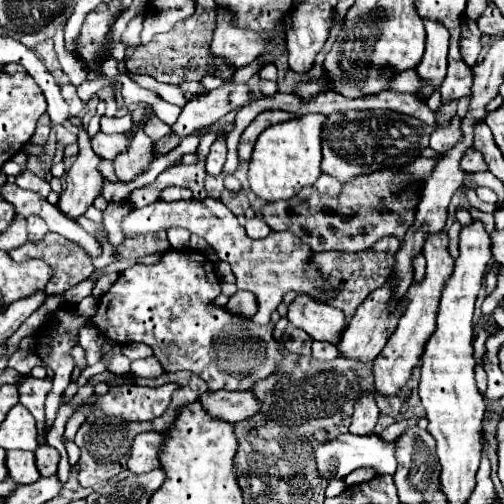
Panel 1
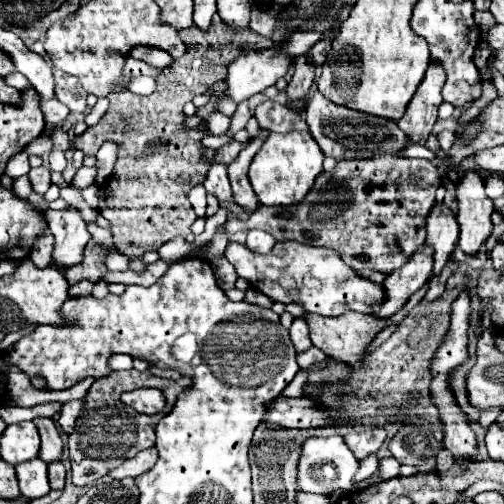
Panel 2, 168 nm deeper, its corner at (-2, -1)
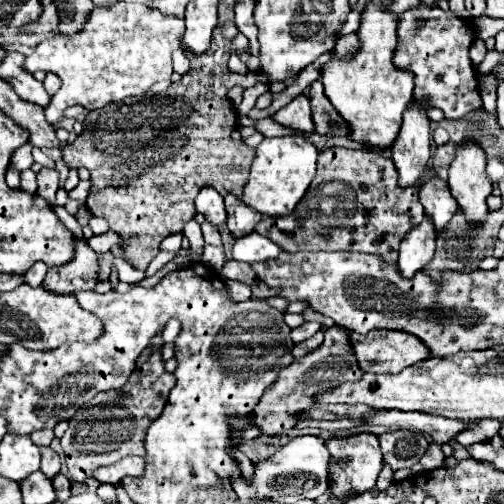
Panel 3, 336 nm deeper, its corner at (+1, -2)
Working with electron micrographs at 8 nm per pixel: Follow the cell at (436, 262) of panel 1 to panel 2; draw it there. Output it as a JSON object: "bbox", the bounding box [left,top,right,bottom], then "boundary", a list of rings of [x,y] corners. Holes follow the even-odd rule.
{"bbox":[426,205,458,275],"boundary":[[[434,205],[426,217],[428,237],[426,243],[434,247],[434,273],[438,275],[448,263],[456,241],[458,241],[458,221],[446,205]]]}

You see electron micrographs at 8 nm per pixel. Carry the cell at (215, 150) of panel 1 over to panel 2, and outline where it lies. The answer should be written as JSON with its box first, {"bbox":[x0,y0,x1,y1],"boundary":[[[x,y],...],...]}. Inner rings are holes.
{"bbox":[204,165,232,205],"boundary":[[[212,165],[210,173],[204,181],[204,189],[208,193],[212,193],[222,205],[232,201],[232,189],[230,189],[230,181],[228,181],[228,173],[224,165]]]}

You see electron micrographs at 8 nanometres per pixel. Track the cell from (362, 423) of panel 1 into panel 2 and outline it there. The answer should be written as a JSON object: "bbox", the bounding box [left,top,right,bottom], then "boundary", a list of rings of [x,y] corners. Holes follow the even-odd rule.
{"bbox":[344,429,386,461],"boundary":[[[376,429],[376,435],[344,435],[346,445],[350,447],[350,451],[354,451],[358,461],[376,453],[380,449],[380,445],[384,443],[384,439],[386,439],[384,429]]]}

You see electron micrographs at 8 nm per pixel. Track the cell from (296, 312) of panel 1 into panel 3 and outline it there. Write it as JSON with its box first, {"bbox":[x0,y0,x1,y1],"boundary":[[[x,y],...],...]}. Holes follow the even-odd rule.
{"bbox":[347,330,429,374],"boundary":[[[347,330],[347,336],[351,340],[353,354],[355,354],[355,358],[357,358],[357,362],[359,362],[363,372],[399,374],[407,366],[429,358],[429,348],[419,338],[415,338],[409,332],[401,332],[401,330],[371,330],[367,334],[359,334],[359,332],[353,332],[353,330]]]}

